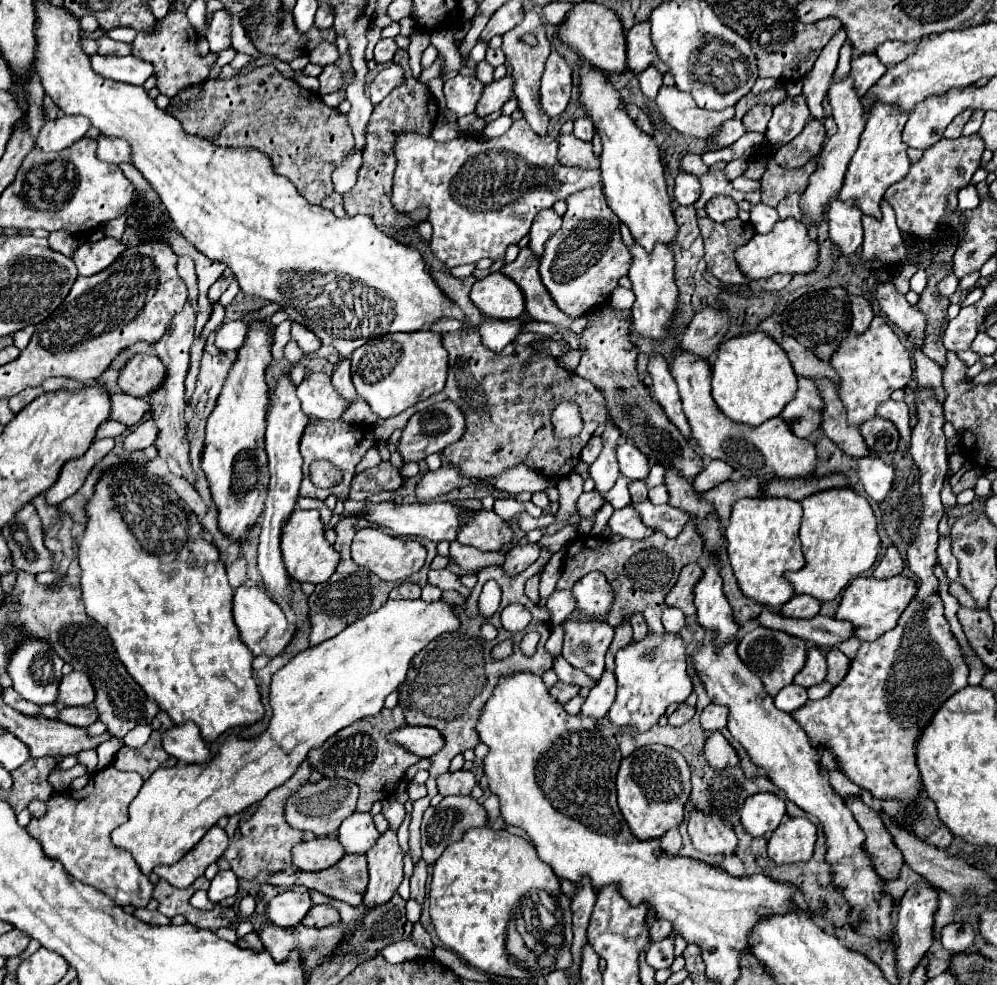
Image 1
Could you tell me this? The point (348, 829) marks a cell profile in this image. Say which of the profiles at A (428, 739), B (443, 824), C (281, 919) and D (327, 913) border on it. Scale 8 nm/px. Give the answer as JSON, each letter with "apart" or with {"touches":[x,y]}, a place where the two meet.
{"A":"apart","B":"apart","C":"apart","D":"apart"}

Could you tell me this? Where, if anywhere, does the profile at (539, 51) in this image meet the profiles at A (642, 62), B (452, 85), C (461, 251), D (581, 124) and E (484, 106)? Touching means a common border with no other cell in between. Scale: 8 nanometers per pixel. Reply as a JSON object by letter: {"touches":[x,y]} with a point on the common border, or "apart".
{"A":"apart","B":"apart","C":{"touches":[532,129]},"D":"apart","E":{"touches":[513,83]}}

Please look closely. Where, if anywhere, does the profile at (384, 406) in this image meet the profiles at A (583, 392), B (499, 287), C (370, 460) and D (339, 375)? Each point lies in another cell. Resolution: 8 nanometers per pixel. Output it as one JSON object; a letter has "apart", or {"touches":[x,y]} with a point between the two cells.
{"A":{"touches":[435,392]},"B":"apart","C":"apart","D":{"touches":[351,377]}}

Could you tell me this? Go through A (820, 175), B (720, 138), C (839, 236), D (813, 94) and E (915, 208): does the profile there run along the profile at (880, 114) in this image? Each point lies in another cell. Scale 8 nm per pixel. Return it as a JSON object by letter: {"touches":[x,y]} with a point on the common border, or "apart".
{"A":{"touches":[854,153]},"B":"apart","C":{"touches":[853,201]},"D":"apart","E":{"touches":[897,181]}}

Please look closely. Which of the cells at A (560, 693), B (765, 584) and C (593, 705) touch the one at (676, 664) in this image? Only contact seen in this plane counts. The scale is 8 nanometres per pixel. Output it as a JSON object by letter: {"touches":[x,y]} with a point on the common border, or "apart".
{"A":"apart","B":"apart","C":{"touches":[616,692]}}

